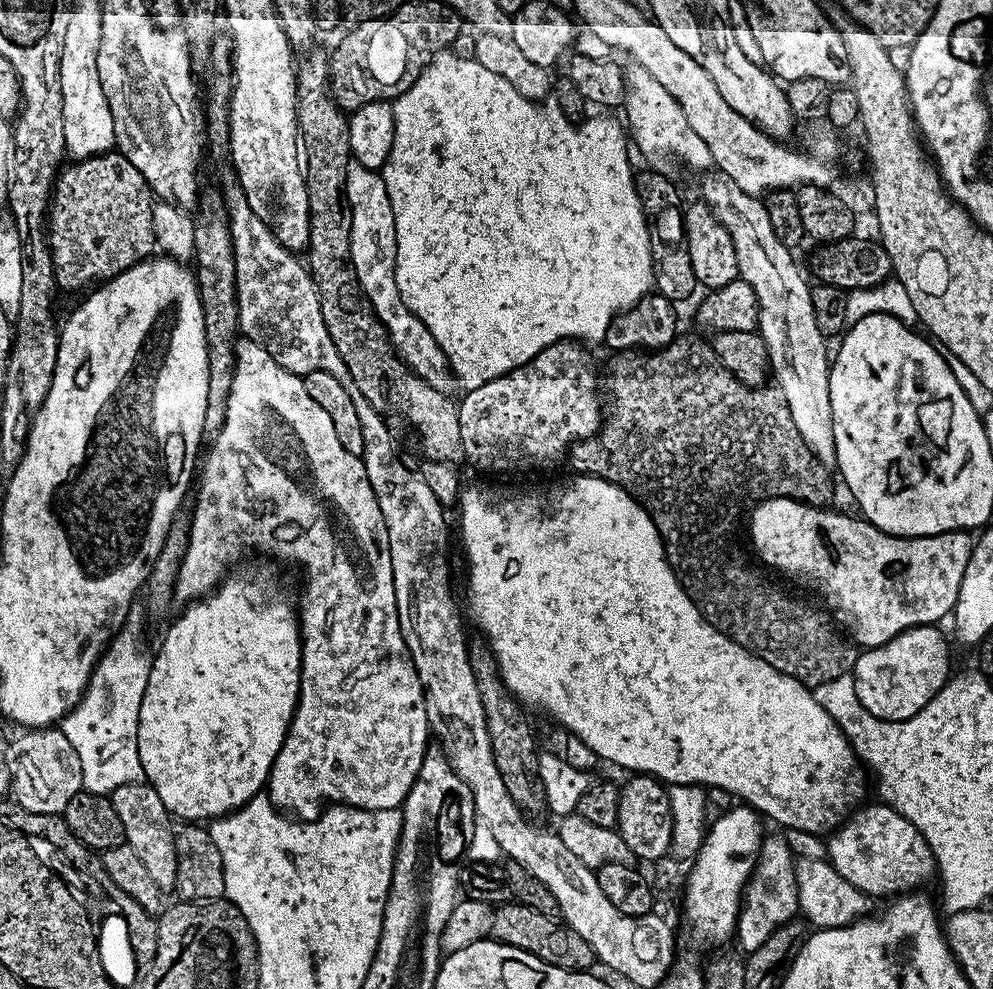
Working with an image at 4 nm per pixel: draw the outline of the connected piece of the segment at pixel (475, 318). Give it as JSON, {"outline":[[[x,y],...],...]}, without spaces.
{"outline":[[[452,50],[436,53],[420,72],[410,90],[401,92],[392,104],[394,142],[384,163],[382,175],[390,206],[394,206],[394,226],[398,238],[396,281],[402,302],[434,334],[434,342],[446,354],[453,377],[464,383],[465,389],[477,388],[507,372],[528,364],[546,346],[559,340],[603,341],[610,322],[620,312],[634,306],[653,291],[652,251],[648,237],[648,220],[638,198],[634,167],[628,161],[630,140],[626,128],[612,114],[589,115],[580,124],[572,124],[563,116],[556,103],[536,103],[528,100],[510,82],[498,78],[494,70],[486,70],[475,58],[463,60]]]}

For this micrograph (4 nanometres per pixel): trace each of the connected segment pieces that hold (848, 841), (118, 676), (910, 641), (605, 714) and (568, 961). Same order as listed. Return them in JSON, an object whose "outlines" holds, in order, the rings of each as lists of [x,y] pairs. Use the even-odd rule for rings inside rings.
{"outlines":[[[[883,802],[868,804],[860,810],[855,809],[828,837],[826,840],[829,863],[838,870],[838,874],[845,878],[852,886],[866,893],[870,898],[876,896],[888,896],[887,898],[903,893],[910,884],[910,872],[916,880],[923,878],[926,872],[935,871],[935,860],[933,852],[925,836],[903,818],[892,807]]],[[[139,611],[128,614],[128,621],[120,627],[115,640],[108,646],[112,650],[112,664],[96,663],[92,677],[88,679],[88,689],[80,703],[64,717],[62,727],[70,746],[78,753],[82,762],[83,791],[99,796],[108,796],[118,786],[126,786],[135,780],[144,780],[142,762],[138,758],[138,726],[142,698],[149,695],[148,679],[152,673],[153,657],[148,656],[148,644],[144,641],[146,620]],[[116,652],[120,652],[120,664],[116,664]]],[[[919,624],[919,626],[916,628],[907,628],[905,632],[898,633],[898,635],[890,642],[886,642],[877,648],[870,648],[861,651],[859,655],[857,655],[856,666],[854,669],[854,675],[856,678],[856,693],[860,695],[862,706],[866,710],[870,710],[870,714],[874,714],[880,720],[905,720],[914,714],[918,714],[918,710],[927,708],[929,702],[943,690],[944,685],[947,684],[950,679],[950,671],[948,672],[948,667],[951,666],[952,660],[950,657],[948,657],[948,644],[946,641],[944,641],[944,636],[939,632],[938,629],[939,627],[930,624]]],[[[576,474],[571,478],[573,480],[548,484],[545,488],[491,488],[488,484],[472,484],[458,496],[460,540],[468,559],[466,612],[480,627],[479,635],[487,639],[504,687],[525,709],[549,712],[558,723],[565,724],[569,728],[567,731],[590,746],[601,761],[609,760],[620,768],[629,768],[627,771],[632,774],[655,776],[668,786],[699,784],[708,790],[721,788],[732,796],[741,796],[747,807],[755,808],[761,817],[768,819],[769,816],[781,829],[793,827],[817,834],[835,829],[863,794],[866,772],[846,734],[816,701],[813,689],[790,678],[790,674],[774,670],[770,662],[762,662],[762,658],[706,623],[698,606],[694,606],[673,574],[648,511],[632,495],[601,476]]],[[[509,902],[499,905],[493,911],[493,924],[490,931],[491,939],[514,946],[518,950],[526,950],[542,962],[550,962],[550,966],[571,968],[573,970],[588,970],[597,963],[594,950],[582,934],[568,927],[563,919],[542,914],[542,910],[534,910],[519,902]]]]}

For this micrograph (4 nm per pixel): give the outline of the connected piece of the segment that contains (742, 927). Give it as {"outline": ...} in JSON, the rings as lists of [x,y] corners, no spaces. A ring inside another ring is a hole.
{"outline":[[[780,834],[765,835],[760,846],[756,868],[744,888],[740,917],[736,919],[735,943],[744,947],[745,953],[758,950],[775,928],[781,928],[797,915],[796,902],[796,860],[790,846]]]}

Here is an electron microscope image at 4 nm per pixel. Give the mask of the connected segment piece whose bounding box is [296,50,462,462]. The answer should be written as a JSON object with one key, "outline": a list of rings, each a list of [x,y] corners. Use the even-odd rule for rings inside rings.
{"outline":[[[312,50],[307,53],[308,56],[304,61],[299,61],[296,70],[296,131],[302,141],[302,167],[304,169],[304,181],[306,182],[306,194],[308,195],[308,205],[310,206],[310,238],[306,249],[306,267],[312,274],[312,281],[316,284],[316,293],[320,295],[320,309],[322,310],[322,318],[326,322],[326,330],[330,334],[330,338],[334,342],[334,346],[338,350],[338,354],[342,358],[342,362],[346,362],[346,370],[350,370],[350,378],[354,378],[354,386],[362,394],[362,398],[366,398],[366,402],[370,402],[370,406],[374,406],[374,410],[381,414],[388,414],[388,411],[397,412],[414,431],[420,435],[420,444],[424,447],[424,456],[430,460],[452,460],[459,461],[462,453],[460,451],[460,427],[458,426],[458,414],[460,409],[457,401],[453,401],[449,393],[434,390],[434,386],[430,386],[422,378],[418,378],[414,374],[414,370],[410,370],[410,366],[406,366],[406,362],[402,362],[402,358],[394,350],[394,346],[390,342],[390,338],[386,334],[386,330],[382,326],[380,319],[374,314],[374,310],[370,306],[370,302],[366,298],[366,294],[362,290],[362,286],[358,282],[358,274],[354,274],[354,266],[350,258],[350,210],[348,209],[348,199],[344,191],[346,190],[346,166],[352,159],[352,151],[350,150],[350,134],[348,133],[348,116],[343,108],[336,105],[328,87],[328,57],[329,53],[316,52]]]}

